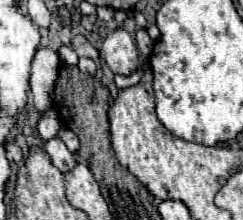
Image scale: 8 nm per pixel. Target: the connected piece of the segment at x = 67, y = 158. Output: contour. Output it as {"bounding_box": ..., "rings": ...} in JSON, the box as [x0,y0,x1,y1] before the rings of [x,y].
{"bounding_box":[44,137,76,173],"rings":[[[58,137],[46,141],[46,143],[44,143],[44,149],[46,149],[46,153],[50,155],[54,167],[58,167],[62,173],[72,171],[72,169],[76,167],[76,155],[70,153],[70,151],[66,149],[66,145],[64,145]]]}

